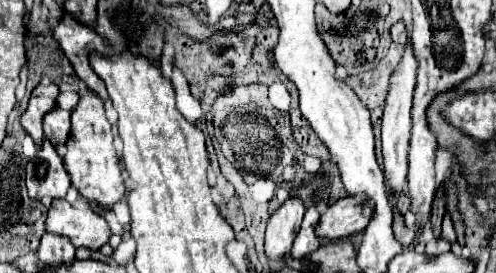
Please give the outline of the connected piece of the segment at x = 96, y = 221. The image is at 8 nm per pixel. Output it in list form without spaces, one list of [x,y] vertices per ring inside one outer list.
[[[77,198],[73,204],[67,200],[53,200],[47,208],[45,228],[47,232],[71,238],[77,248],[87,246],[91,250],[99,250],[111,236],[107,222],[91,210],[85,198]]]

